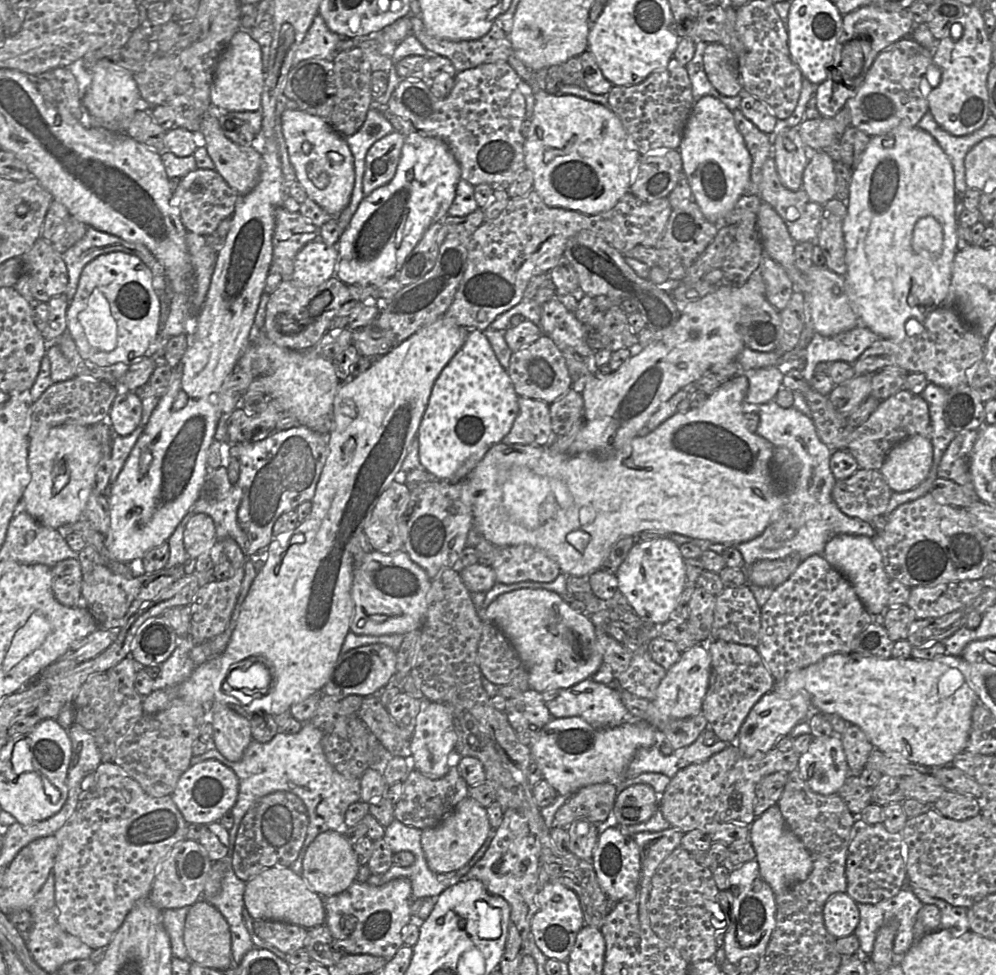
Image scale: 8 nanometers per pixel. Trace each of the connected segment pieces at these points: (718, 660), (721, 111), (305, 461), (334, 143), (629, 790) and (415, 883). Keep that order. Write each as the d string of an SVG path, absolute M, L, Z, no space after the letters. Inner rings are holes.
M712 639L706 642L706 645L711 657L711 670L709 685L703 699L701 712L707 719L708 725L716 734L718 740L731 743L738 735L740 727L750 710L762 696L774 688L776 680L770 673L756 647Z
M707 95L700 98L694 103L688 117L678 151L682 159L683 172L692 191L692 199L708 221L713 224L722 222L740 197L747 193L752 165L750 153L736 127L732 111L715 97Z
M303 425L274 432L257 442L235 444L239 461L238 481L230 483L224 466L210 469L207 491L201 491L190 513L210 516L218 541L227 537L234 539L249 558L270 544L273 525L282 514L295 511L301 503L313 499L328 456L327 444L327 435ZM210 490L214 491L212 497L209 496Z
M284 110L281 124L296 180L309 199L336 217L348 206L355 182L354 158L345 137L336 132L327 119L302 111Z
M638 783L626 787L616 795L613 810L605 822L596 823L599 825L599 833L604 825L632 825L649 820L659 809L659 798L659 794L648 784Z
M418 857L416 865L400 867L392 865L383 874L370 874L366 881L370 885L381 886L393 879L405 877L411 882L412 899L437 897L449 886L462 881L453 872L434 873L427 865L425 857Z

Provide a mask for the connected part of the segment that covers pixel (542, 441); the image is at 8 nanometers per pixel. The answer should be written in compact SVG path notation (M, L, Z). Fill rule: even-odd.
M519 397L519 413L500 443L521 445L549 445L554 434L551 425L550 404Z

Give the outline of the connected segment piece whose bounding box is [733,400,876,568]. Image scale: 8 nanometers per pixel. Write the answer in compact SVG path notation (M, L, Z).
M775 400L761 404L759 415L756 433L774 447L788 448L800 461L800 475L793 488L784 494L780 516L758 537L733 545L743 556L744 568L759 560L781 559L791 553L800 554L803 560L810 555L822 555L826 543L838 534L873 538L876 532L869 522L845 515L833 500L832 490L837 481L830 468L833 450L819 438L811 416L793 406L783 408Z

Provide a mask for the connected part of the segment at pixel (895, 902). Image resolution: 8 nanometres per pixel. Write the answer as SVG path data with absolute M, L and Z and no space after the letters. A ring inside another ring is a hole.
M901 889L896 895L891 898L885 899L876 904L862 904L857 903L860 914L860 921L854 934L859 940L859 952L863 955L870 955L876 938L877 931L889 921L898 921L899 927L894 939L893 954L896 958L903 956L910 947L914 944L914 924L916 916L923 903L915 896L909 889Z

